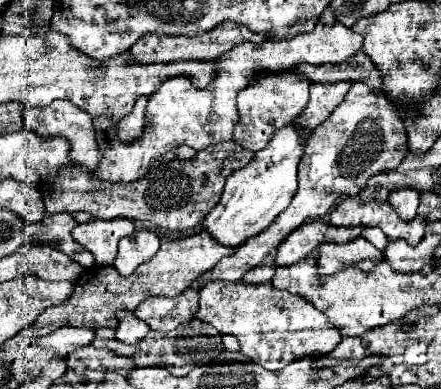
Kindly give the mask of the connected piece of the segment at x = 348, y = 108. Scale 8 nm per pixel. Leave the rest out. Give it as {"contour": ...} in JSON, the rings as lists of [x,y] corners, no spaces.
{"contour":[[[360,80],[354,82],[344,102],[328,116],[328,120],[316,126],[312,136],[308,138],[306,152],[298,166],[300,186],[290,206],[282,214],[278,214],[276,220],[264,232],[248,238],[240,248],[236,248],[236,254],[222,258],[216,264],[216,268],[198,276],[196,282],[210,280],[238,282],[250,268],[258,266],[262,258],[290,234],[292,228],[298,228],[304,222],[326,216],[328,210],[334,206],[336,198],[356,196],[366,186],[370,176],[394,170],[404,158],[404,152],[408,152],[406,130],[396,108],[382,92],[368,88],[368,84]]]}

